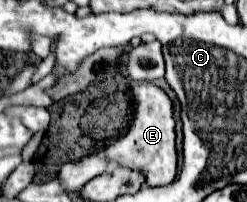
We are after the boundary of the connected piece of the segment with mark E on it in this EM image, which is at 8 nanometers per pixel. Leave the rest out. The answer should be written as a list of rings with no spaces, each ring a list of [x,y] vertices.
[[[138,82],[132,86],[132,122],[124,136],[116,138],[112,144],[104,146],[106,160],[122,168],[138,168],[146,176],[144,186],[166,186],[178,174],[178,154],[176,154],[176,134],[172,118],[172,102],[152,82]]]

